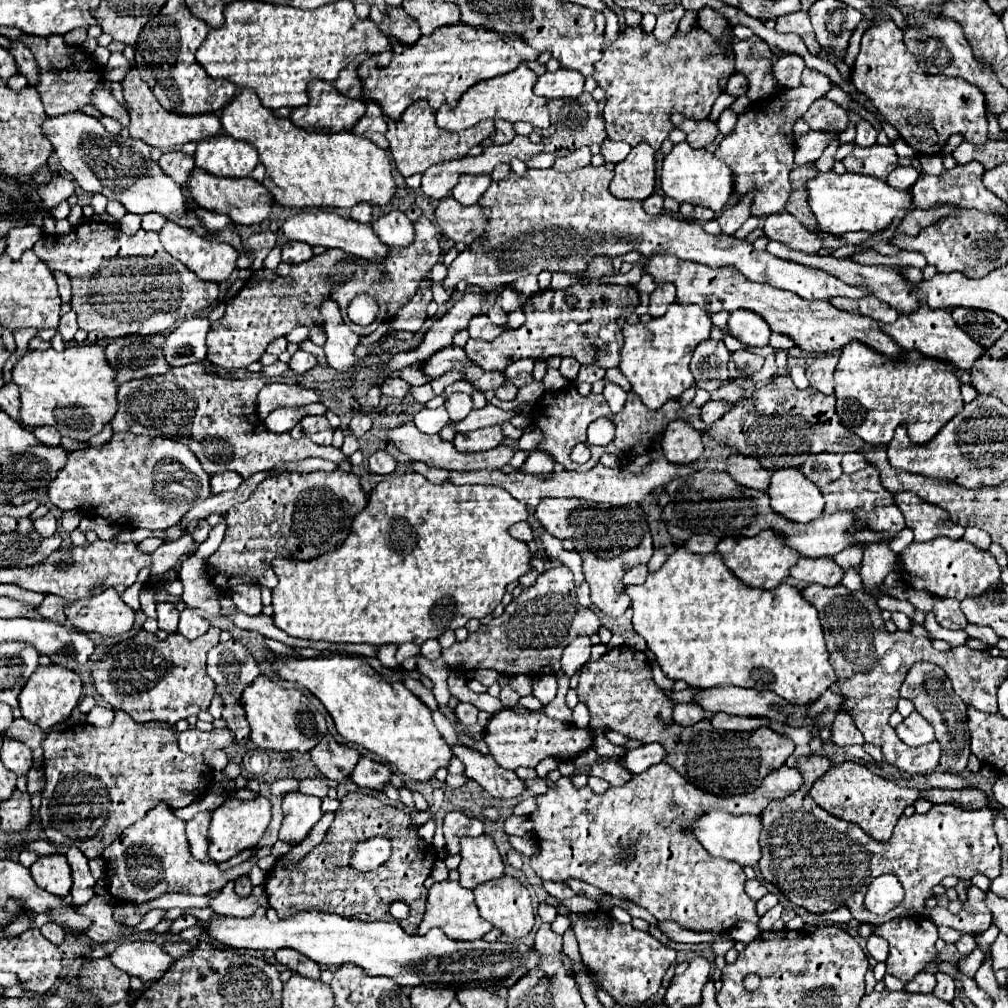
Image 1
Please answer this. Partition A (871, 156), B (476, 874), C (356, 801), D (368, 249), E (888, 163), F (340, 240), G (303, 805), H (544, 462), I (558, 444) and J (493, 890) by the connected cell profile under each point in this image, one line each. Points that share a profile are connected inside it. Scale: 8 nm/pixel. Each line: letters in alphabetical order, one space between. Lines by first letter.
A E
B
C
D F
G
H
I
J

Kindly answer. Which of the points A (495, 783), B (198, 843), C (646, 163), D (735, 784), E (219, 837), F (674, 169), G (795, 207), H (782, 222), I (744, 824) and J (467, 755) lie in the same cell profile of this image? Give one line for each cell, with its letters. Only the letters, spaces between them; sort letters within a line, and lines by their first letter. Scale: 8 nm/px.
A J
B
C
D
E
F
G
H
I

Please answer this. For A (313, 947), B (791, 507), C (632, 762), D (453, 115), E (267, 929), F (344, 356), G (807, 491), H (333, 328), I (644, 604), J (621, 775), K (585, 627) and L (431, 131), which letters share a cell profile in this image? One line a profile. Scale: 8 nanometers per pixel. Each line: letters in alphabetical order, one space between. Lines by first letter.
A E
B G
C
D
F H
I
J
K
L

